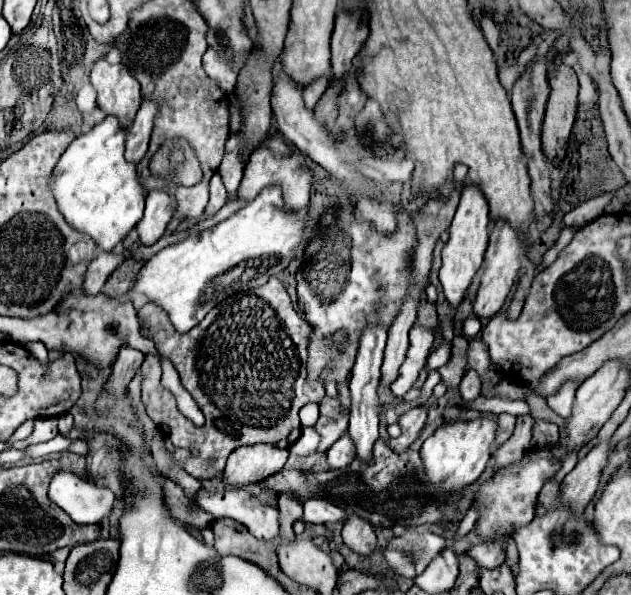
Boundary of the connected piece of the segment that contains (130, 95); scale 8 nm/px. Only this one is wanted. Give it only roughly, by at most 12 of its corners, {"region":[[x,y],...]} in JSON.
{"region":[[98,60],[90,72],[96,104],[124,128],[142,102],[124,64]]}

